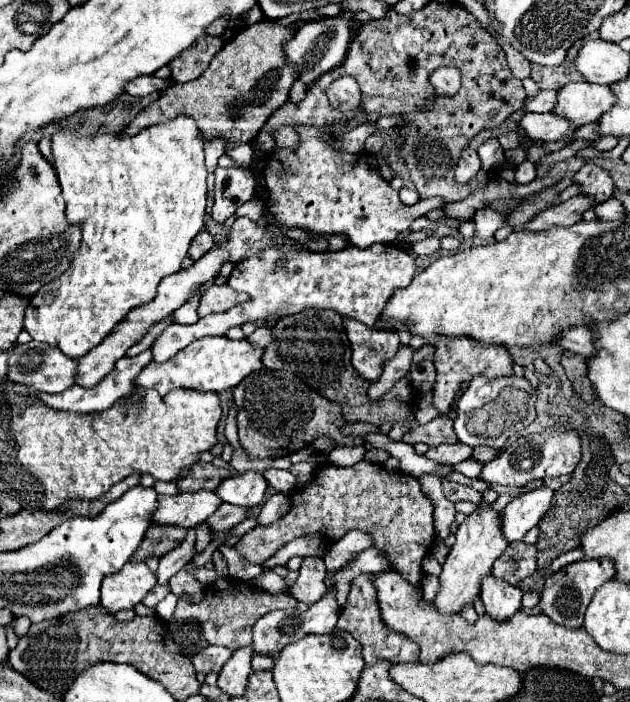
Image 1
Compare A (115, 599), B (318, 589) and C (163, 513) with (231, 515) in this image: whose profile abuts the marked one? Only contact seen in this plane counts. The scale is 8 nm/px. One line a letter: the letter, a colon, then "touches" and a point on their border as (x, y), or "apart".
A: apart
B: apart
C: touches (213, 513)

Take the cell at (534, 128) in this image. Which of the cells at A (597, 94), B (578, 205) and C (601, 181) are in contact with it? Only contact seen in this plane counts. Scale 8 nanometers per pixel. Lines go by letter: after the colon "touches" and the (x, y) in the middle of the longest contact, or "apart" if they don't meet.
A: touches (564, 118)
B: apart
C: apart

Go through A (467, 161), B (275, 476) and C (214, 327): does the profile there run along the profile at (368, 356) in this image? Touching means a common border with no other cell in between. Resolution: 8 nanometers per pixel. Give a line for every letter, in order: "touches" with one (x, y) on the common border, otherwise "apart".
A: apart
B: apart
C: touches (360, 321)

